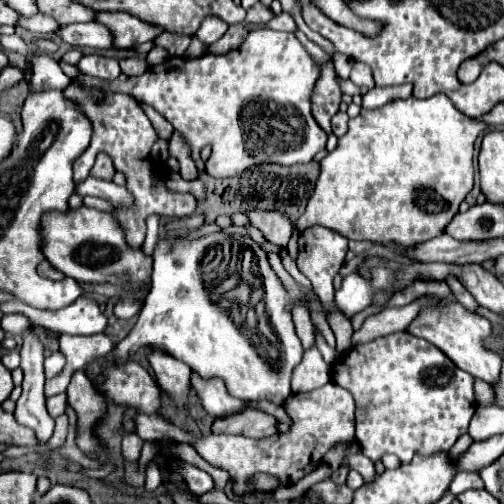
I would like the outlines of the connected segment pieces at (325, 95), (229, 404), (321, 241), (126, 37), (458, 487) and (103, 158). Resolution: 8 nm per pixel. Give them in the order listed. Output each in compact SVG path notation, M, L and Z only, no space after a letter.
M332 62L322 66L321 74L312 94L312 114L320 128L330 134L330 118L338 112L342 90L336 82L336 73Z
M192 372L190 382L202 408L212 418L226 418L230 414L240 414L254 404L252 400L236 400L234 396L228 396L228 388L224 388L224 382L220 378L204 380L202 376L196 376L196 372Z
M324 226L308 228L298 240L298 268L312 282L314 292L324 306L332 304L332 280L344 264L348 252L348 238Z
M96 12L96 22L112 28L112 44L116 48L132 48L136 42L148 42L164 32L162 28L146 24L126 12Z
M458 472L450 484L450 492L454 496L466 492L466 490L482 490L484 482L480 480L480 476L476 472Z
M100 152L96 156L96 164L94 168L90 170L90 176L94 178L102 178L102 180L112 180L114 178L114 164L112 164L112 158L106 154L106 152Z

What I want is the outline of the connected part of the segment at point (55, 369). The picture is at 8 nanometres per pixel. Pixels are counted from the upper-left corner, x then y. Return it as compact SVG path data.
M60 350L54 352L52 356L48 356L48 358L44 360L44 372L46 372L46 378L56 376L56 374L64 368L64 362L66 362L66 358L64 358L64 354L62 354Z

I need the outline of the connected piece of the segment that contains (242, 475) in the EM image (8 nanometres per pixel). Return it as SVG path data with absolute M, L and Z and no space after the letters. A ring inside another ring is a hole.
M328 382L312 392L292 394L286 400L284 410L294 420L290 432L276 434L276 436L262 438L262 440L244 438L244 436L216 436L216 434L206 436L206 438L192 438L184 434L180 428L176 428L174 424L168 424L168 420L164 420L162 416L136 414L134 420L136 420L136 434L142 440L148 442L148 440L158 440L158 438L168 436L178 442L192 444L206 462L228 470L236 494L246 494L252 490L246 484L246 480L252 474L266 472L266 474L278 476L282 486L290 486L298 482L300 478L304 478L308 472L312 472L332 446L336 446L338 442L354 440L354 398L346 388L340 388L334 382Z

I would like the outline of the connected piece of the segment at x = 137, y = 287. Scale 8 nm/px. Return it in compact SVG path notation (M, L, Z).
M78 208L78 210L68 210L64 214L60 212L48 212L42 218L42 230L44 230L44 256L46 260L58 268L60 272L64 272L66 276L74 278L76 282L86 282L86 284L112 284L118 286L120 294L118 294L118 302L114 304L114 314L118 318L132 318L138 316L140 308L142 308L142 300L144 296L150 292L150 272L152 272L152 258L146 256L142 252L142 248L134 248L126 244L126 236L124 230L120 228L120 224L114 220L112 212L100 212L94 208Z

